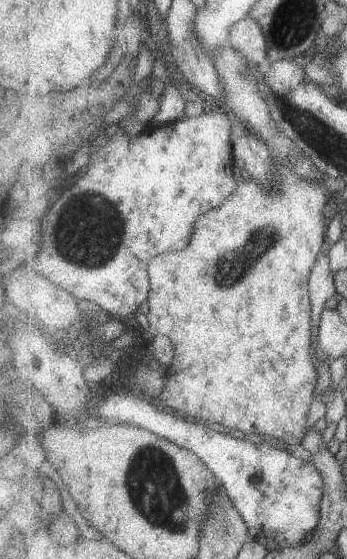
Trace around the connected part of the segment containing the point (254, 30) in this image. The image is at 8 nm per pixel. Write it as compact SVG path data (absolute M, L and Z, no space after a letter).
M247 16L231 26L229 44L253 64L265 65L268 42L261 25L254 18Z

